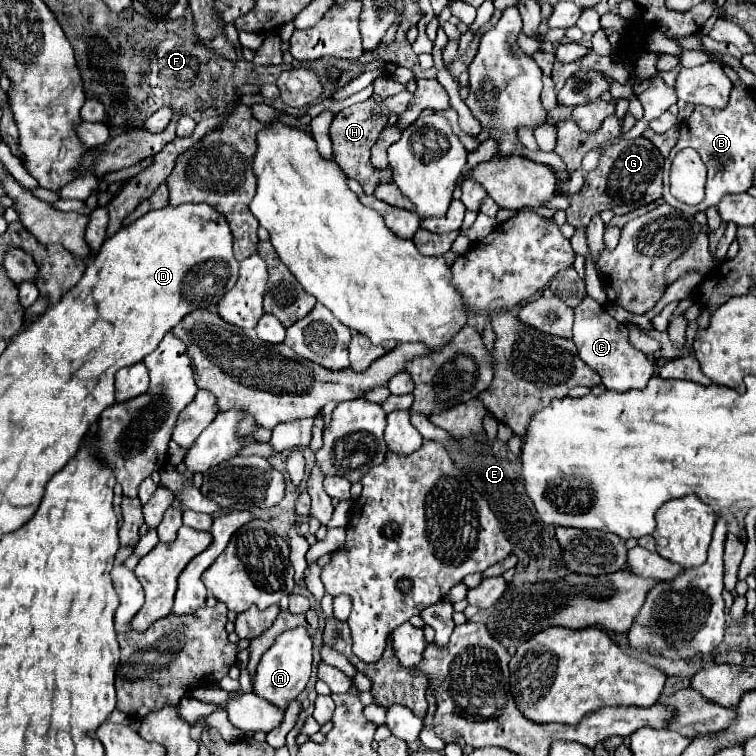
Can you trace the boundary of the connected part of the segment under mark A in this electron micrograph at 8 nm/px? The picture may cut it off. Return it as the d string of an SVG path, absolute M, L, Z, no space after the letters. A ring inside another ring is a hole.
M303 626L281 632L275 638L273 646L263 654L263 658L257 666L257 674L253 678L253 692L257 692L261 698L265 698L271 704L277 704L279 708L285 710L289 700L297 698L299 692L303 692L303 688L311 676L311 662L313 662L311 648L313 648L311 636Z

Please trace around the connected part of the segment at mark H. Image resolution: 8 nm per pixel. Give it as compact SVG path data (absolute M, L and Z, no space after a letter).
M381 76L375 80L375 100L367 100L363 104L355 104L353 108L345 108L343 112L339 112L331 124L331 130L329 130L329 136L331 136L331 142L333 142L333 160L339 164L339 168L349 176L349 178L355 178L361 186L363 186L363 192L365 194L371 194L377 184L381 182L391 182L391 172L377 172L371 164L369 164L369 152L377 140L377 136L381 134L381 130L385 128L387 124L387 116L371 116L371 110L375 104L379 104L381 100L385 100L387 96L391 94L397 94L397 92L403 92L405 86L391 80L389 76Z

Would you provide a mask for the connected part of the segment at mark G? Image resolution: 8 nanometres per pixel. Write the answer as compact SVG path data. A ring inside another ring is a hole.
M643 136L629 142L621 140L617 144L605 146L599 166L587 176L587 184L583 184L583 188L577 194L567 194L571 198L571 208L567 210L567 224L575 228L585 228L591 216L603 210L613 210L615 214L627 214L635 208L659 200L663 192L661 168L663 168L661 152Z

